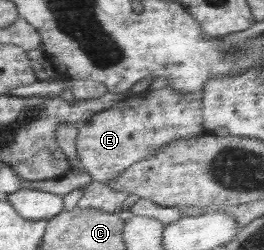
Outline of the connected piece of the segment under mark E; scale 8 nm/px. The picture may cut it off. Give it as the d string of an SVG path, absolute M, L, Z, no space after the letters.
M170 86L132 94L123 102L105 108L79 128L76 141L78 157L93 181L107 185L125 169L156 153L163 145L207 132L203 112L203 95L178 92Z

